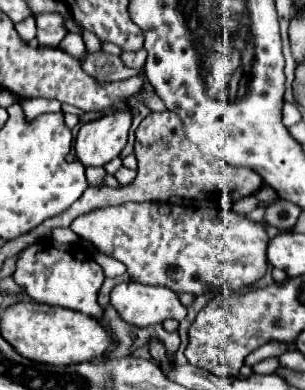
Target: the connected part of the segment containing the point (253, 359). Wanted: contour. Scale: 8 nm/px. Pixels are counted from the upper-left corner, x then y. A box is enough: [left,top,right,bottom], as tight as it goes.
[245,342,287,366]

